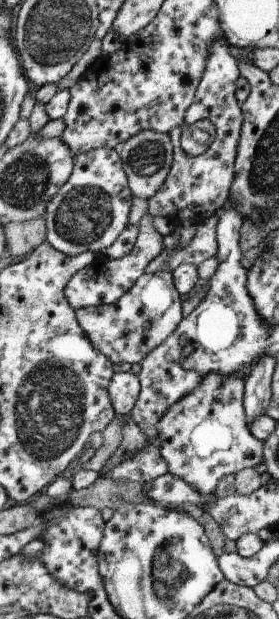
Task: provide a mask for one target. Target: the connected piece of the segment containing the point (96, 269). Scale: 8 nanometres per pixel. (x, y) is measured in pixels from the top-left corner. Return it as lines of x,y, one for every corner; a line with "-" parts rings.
146,215
139,224
140,234
133,250
123,258
112,259
105,252
96,255
95,262
80,270
69,282
65,289
68,303
77,312
81,309
101,305
112,305
119,302
145,274
148,264
155,260
165,250
164,235
152,225
153,216

